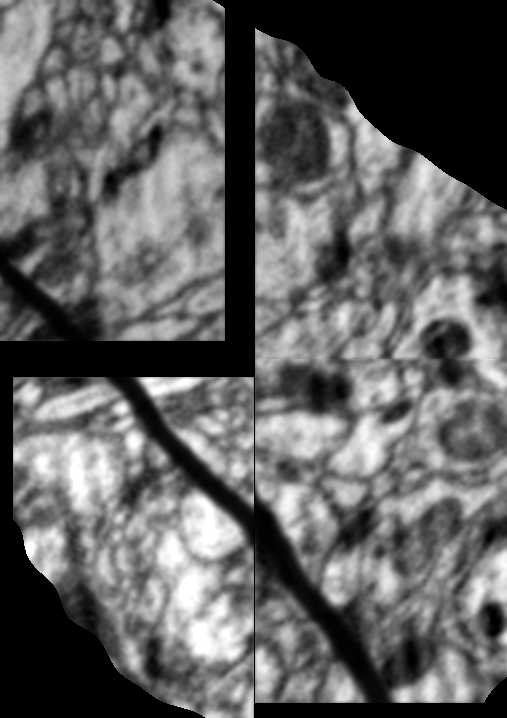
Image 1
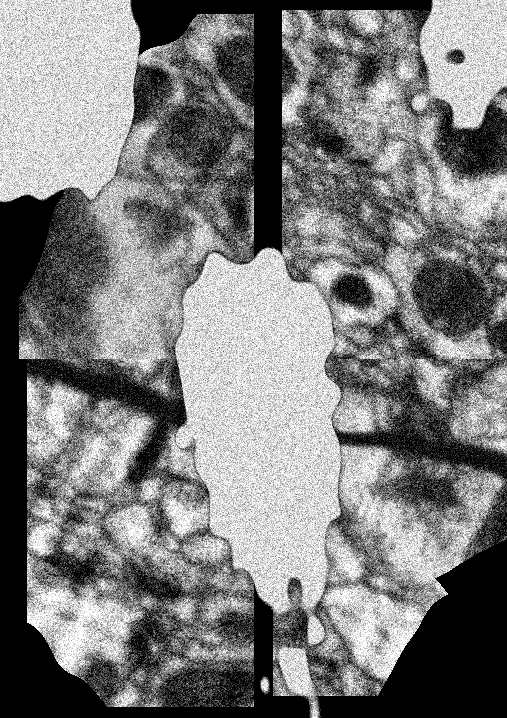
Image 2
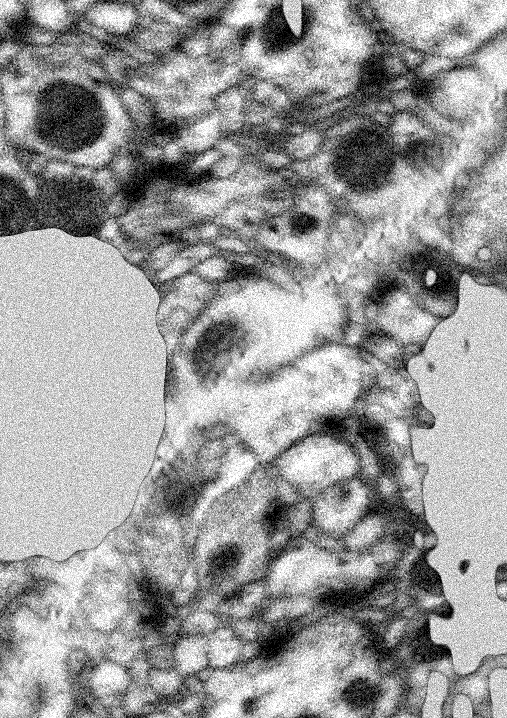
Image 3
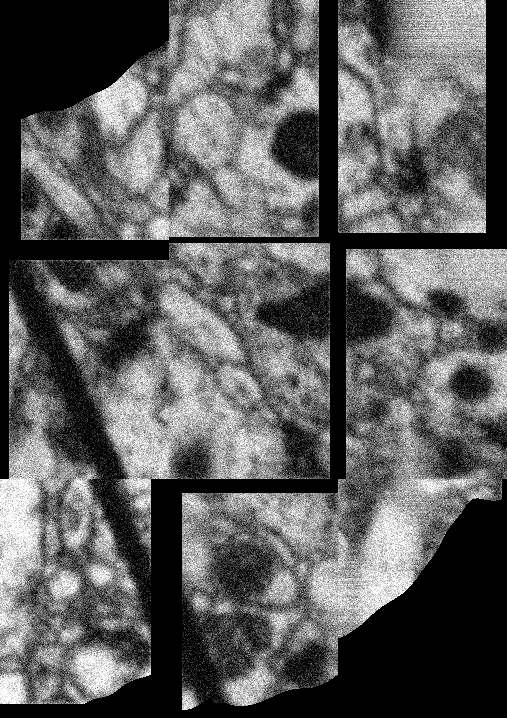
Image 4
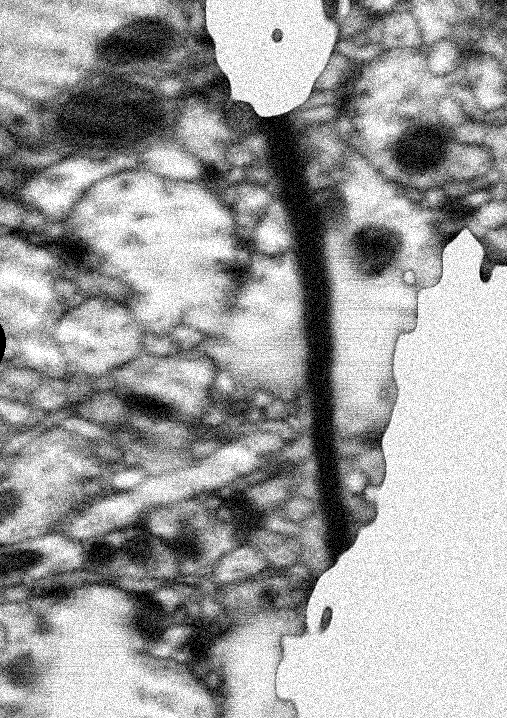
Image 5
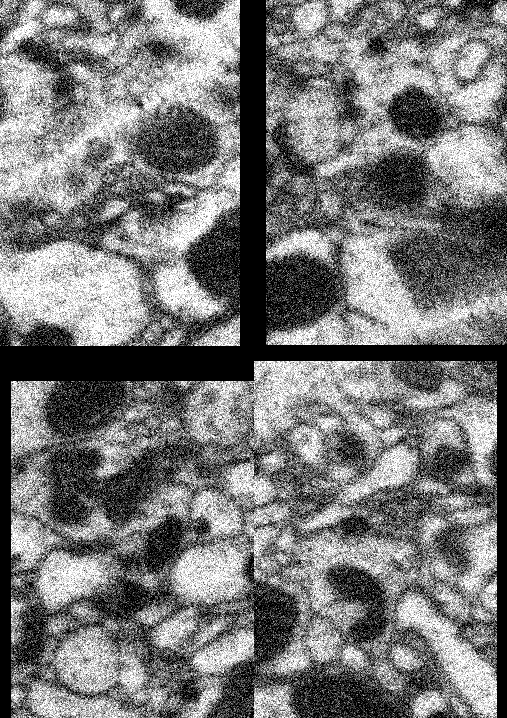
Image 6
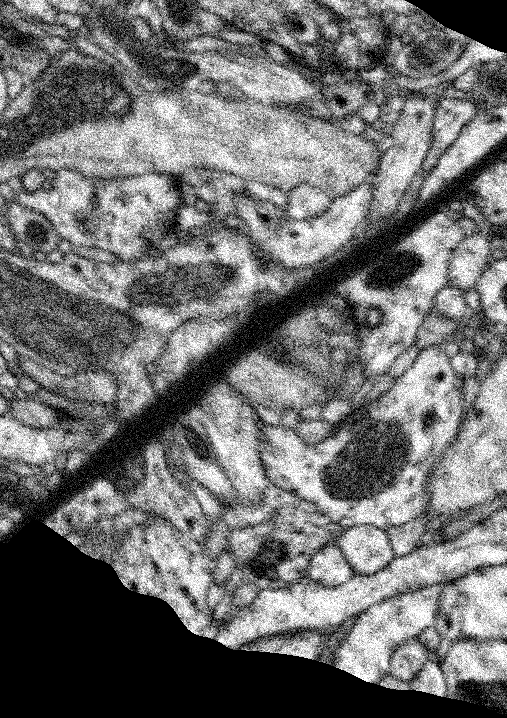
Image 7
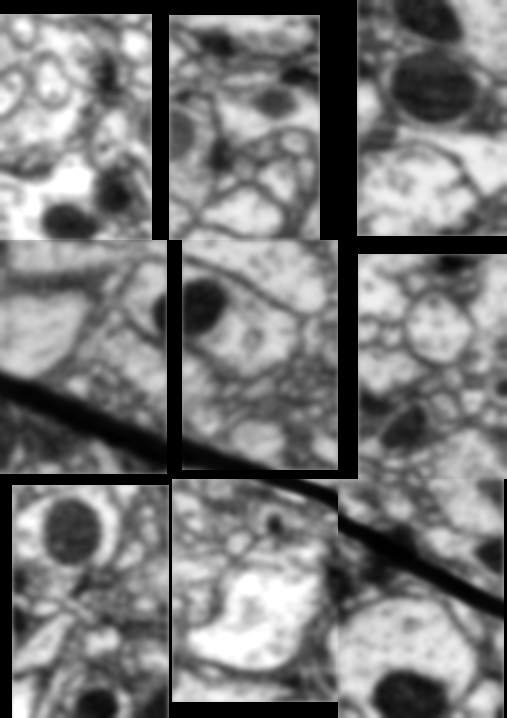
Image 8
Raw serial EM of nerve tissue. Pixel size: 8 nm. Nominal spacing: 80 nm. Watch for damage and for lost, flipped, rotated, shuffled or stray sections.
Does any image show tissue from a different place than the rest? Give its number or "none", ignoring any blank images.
7

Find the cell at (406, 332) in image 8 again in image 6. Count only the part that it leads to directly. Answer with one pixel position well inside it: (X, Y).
(87, 661)

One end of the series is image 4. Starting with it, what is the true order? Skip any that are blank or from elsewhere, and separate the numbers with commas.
4, 1, 5, 8, 3, 2, 6

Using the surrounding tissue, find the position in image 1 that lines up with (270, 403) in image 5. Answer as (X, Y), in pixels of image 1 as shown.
(234, 394)

